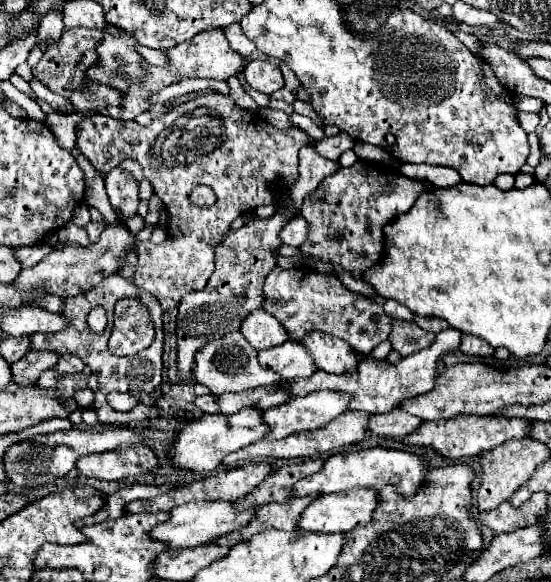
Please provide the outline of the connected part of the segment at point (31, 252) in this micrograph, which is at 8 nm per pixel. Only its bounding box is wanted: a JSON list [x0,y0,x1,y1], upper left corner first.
[16,244,54,268]

